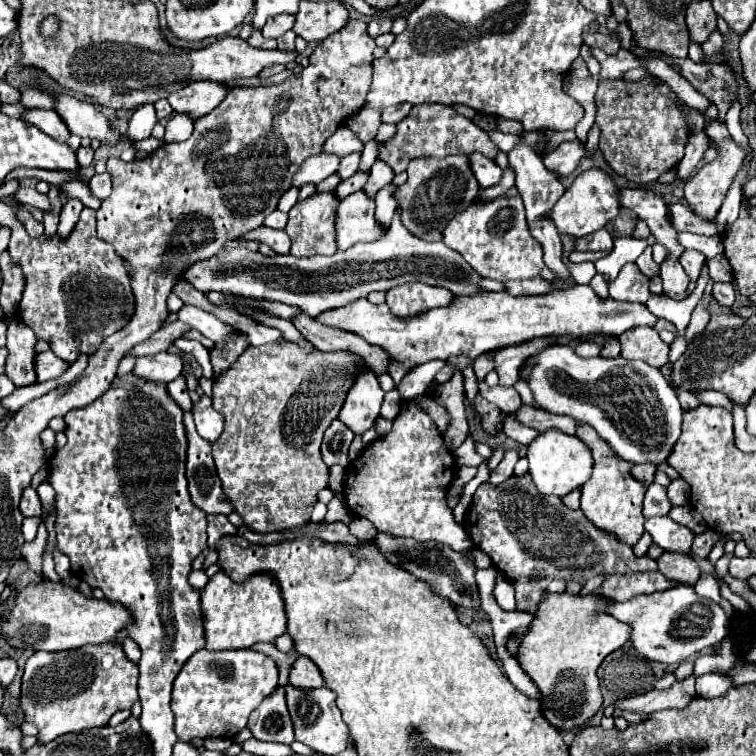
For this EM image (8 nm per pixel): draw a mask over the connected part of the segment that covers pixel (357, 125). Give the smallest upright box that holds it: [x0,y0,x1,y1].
[346,109,380,143]

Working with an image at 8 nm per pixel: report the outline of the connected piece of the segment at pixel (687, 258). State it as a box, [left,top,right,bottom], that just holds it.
[680,249,706,281]

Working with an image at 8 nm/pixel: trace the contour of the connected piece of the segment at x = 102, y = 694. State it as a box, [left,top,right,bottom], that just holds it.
[20,641,138,743]

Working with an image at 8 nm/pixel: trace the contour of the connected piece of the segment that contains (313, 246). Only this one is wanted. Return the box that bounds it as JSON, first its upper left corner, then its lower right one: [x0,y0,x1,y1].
[286,193,338,257]

